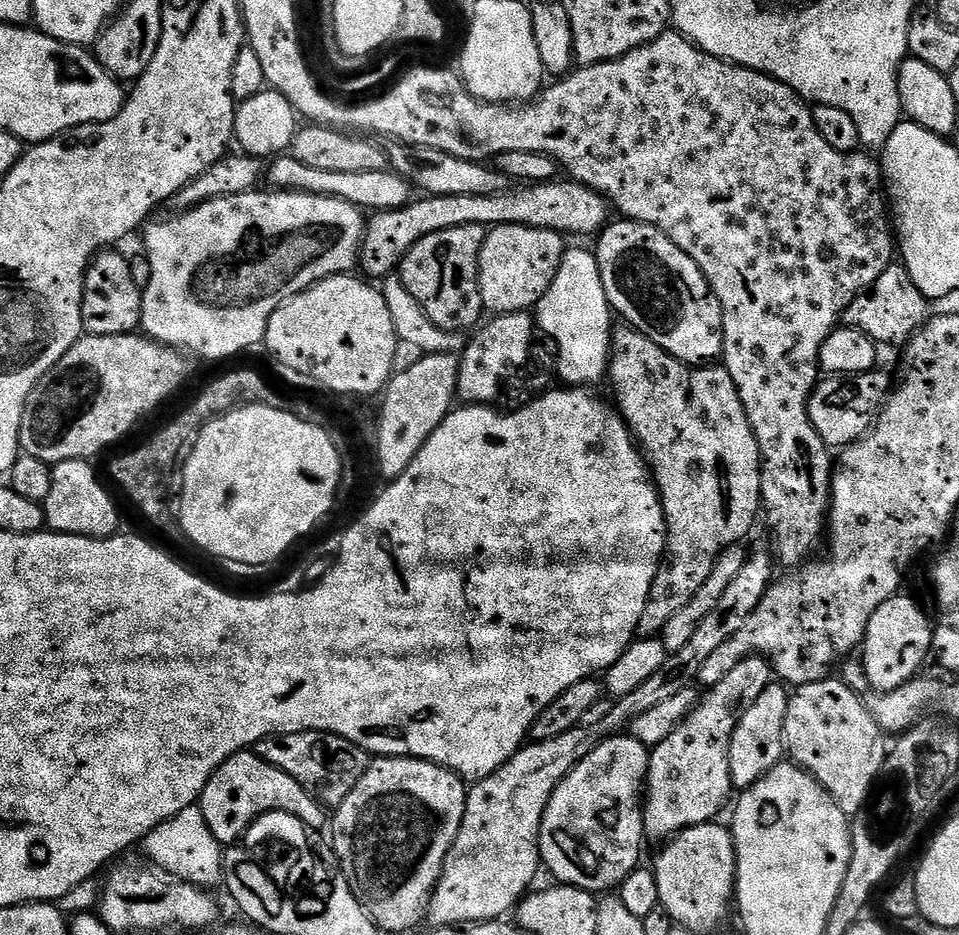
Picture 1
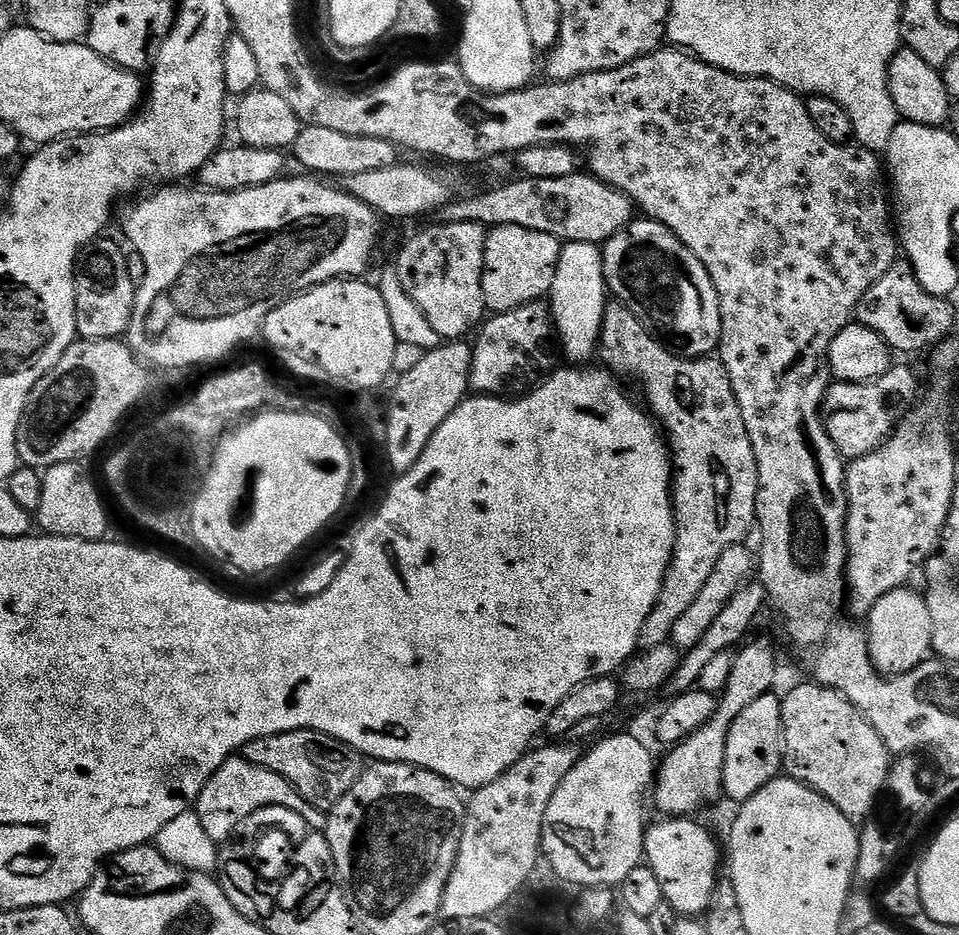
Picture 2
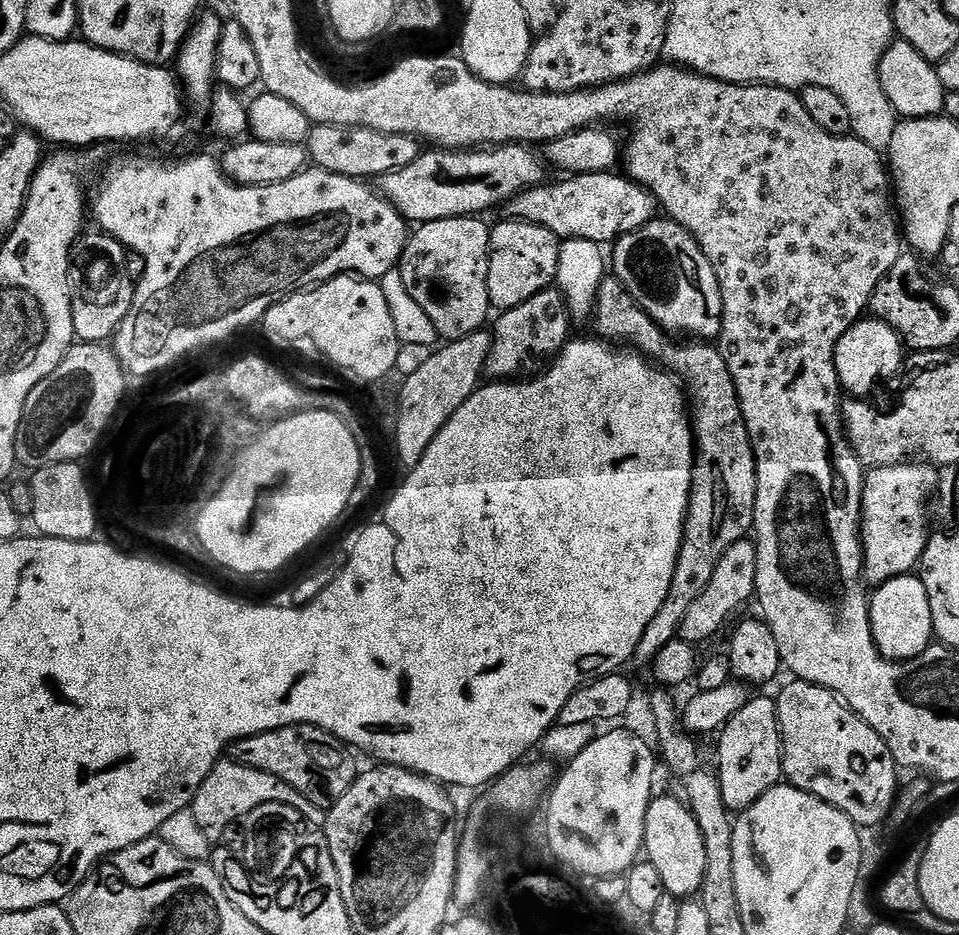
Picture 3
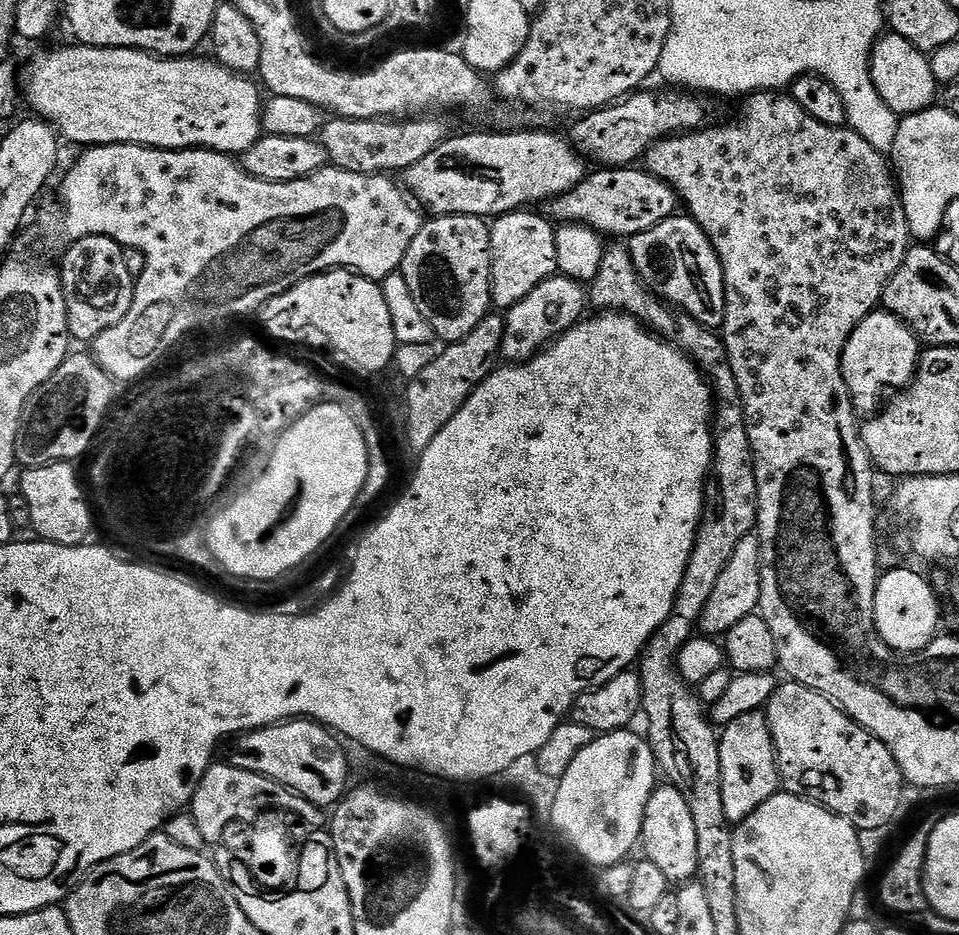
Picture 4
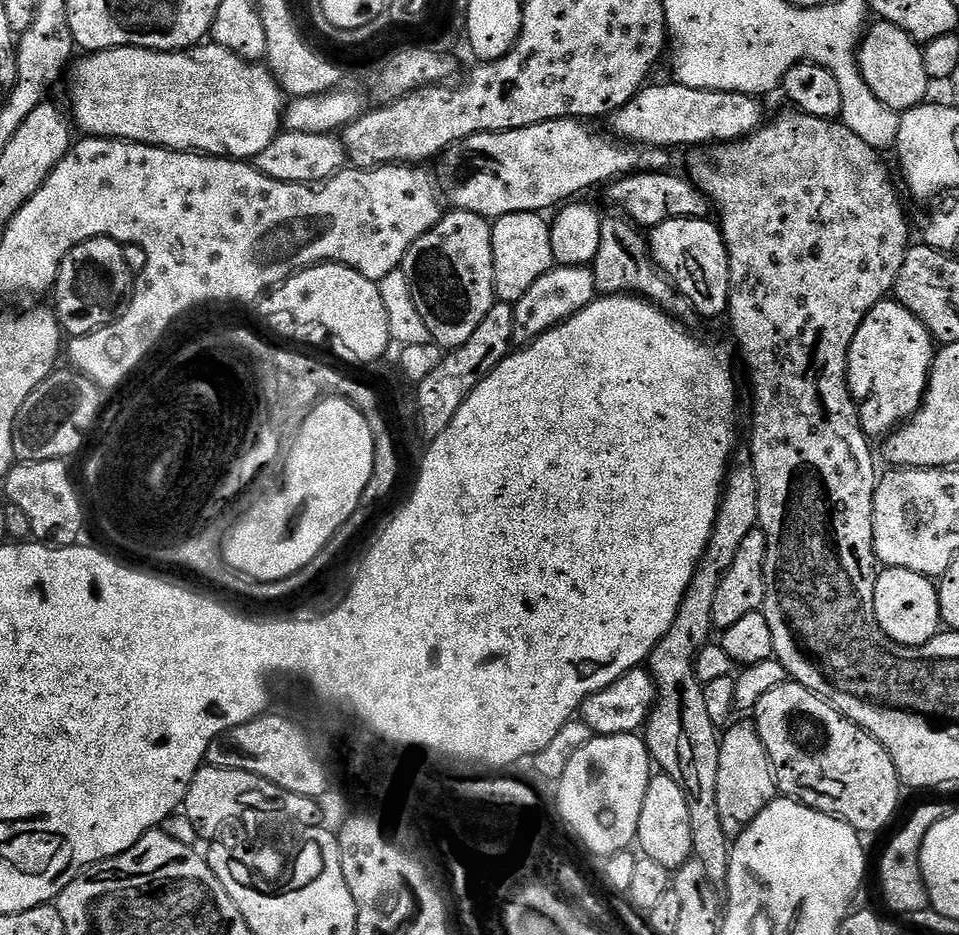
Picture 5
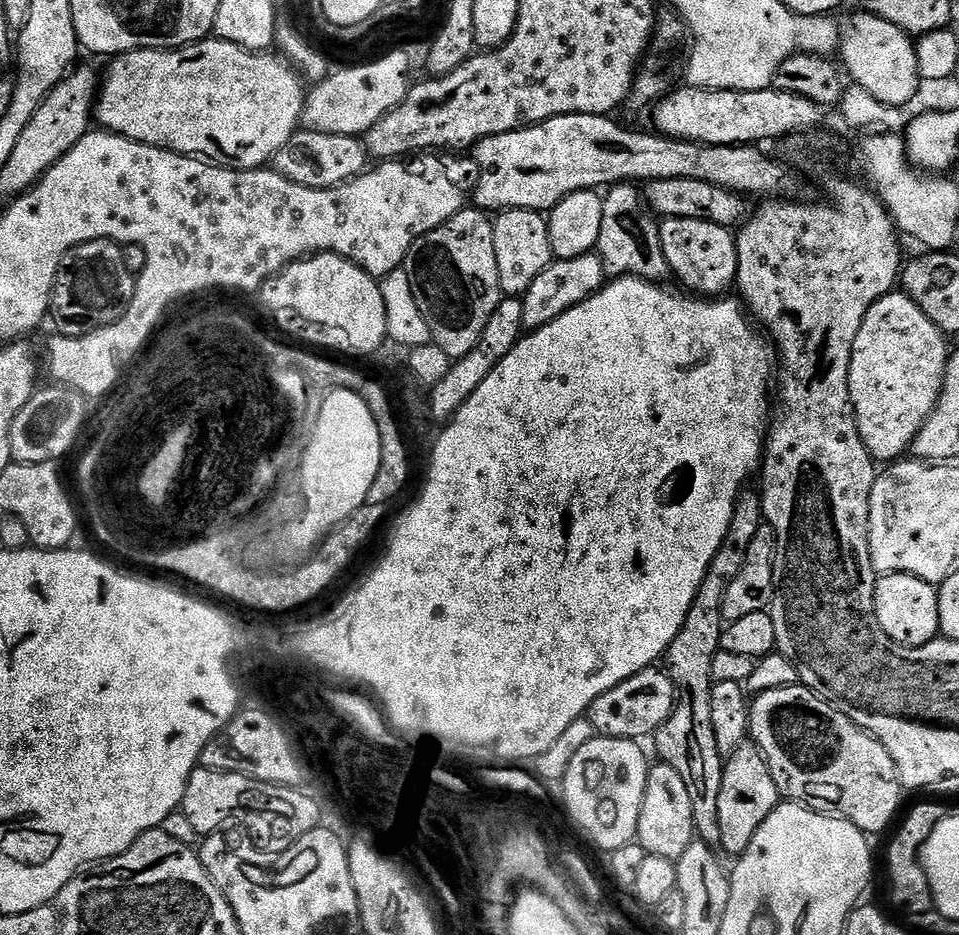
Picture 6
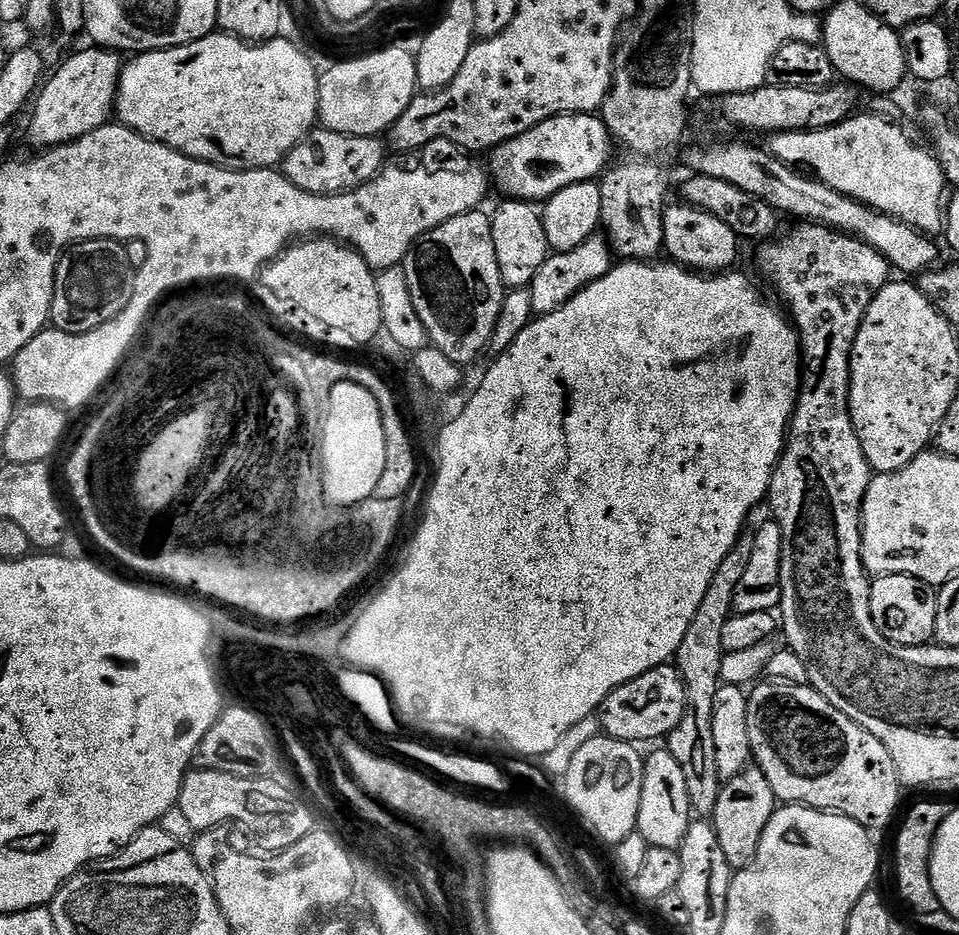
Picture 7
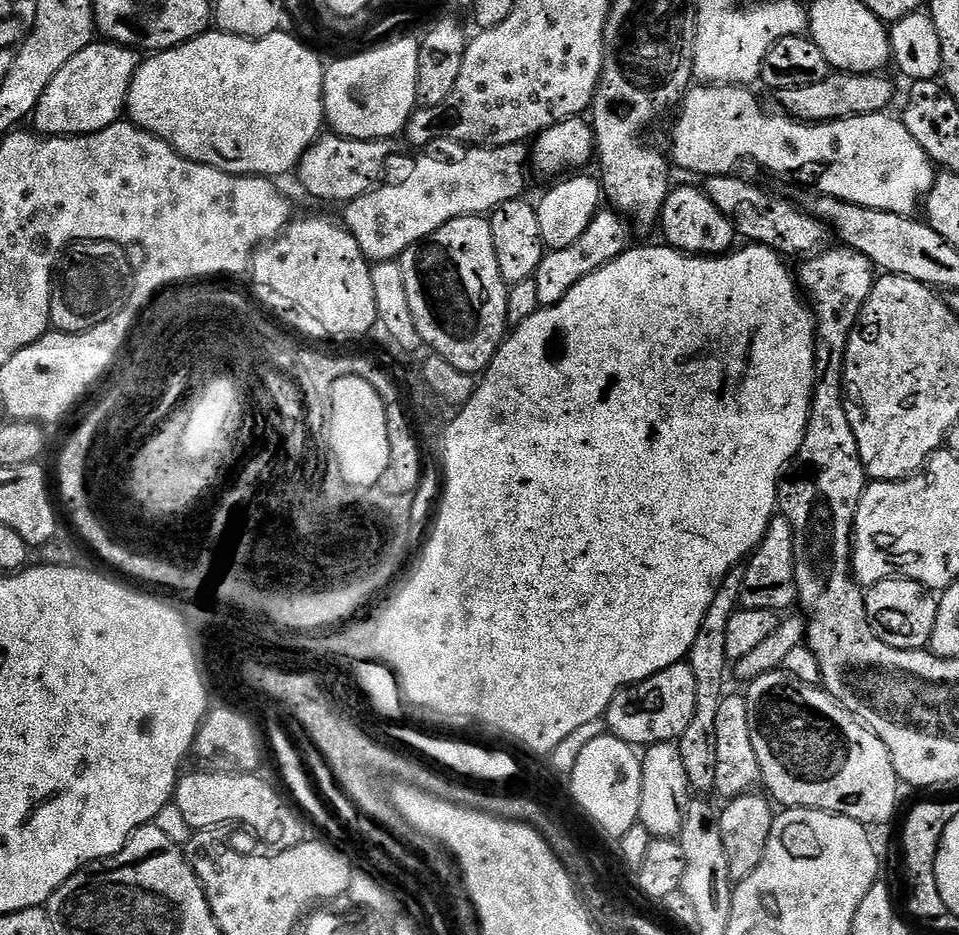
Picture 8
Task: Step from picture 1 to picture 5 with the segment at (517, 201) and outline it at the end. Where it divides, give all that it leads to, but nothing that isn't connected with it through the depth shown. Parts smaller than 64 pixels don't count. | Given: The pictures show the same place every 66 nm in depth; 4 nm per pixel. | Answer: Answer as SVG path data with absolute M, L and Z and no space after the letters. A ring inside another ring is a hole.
M672 170L662 172L634 172L631 176L621 176L619 180L613 180L607 185L608 200L612 204L617 204L617 209L622 210L633 224L644 230L657 228L662 222L671 220L703 220L709 215L710 201L696 189L691 179L675 176Z

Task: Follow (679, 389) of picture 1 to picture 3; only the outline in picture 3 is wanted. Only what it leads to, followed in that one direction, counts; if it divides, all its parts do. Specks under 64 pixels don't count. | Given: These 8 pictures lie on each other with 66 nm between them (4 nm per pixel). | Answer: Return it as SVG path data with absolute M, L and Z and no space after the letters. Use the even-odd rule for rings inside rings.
M611 274L605 275L596 291L595 320L595 335L599 339L627 346L686 382L686 395L690 401L690 419L696 442L692 493L688 503L688 516L684 520L684 541L680 547L678 562L674 566L674 582L670 582L670 594L666 594L666 602L662 602L662 610L654 614L650 626L646 626L646 634L642 634L642 642L638 642L636 656L644 659L644 662L650 662L655 656L662 654L662 650L670 646L672 640L679 637L682 620L686 618L698 594L706 590L710 578L714 575L714 566L722 562L722 554L726 554L726 550L730 550L734 542L745 539L753 531L754 510L756 509L756 453L752 450L746 422L742 418L734 378L730 378L730 370L715 343L695 338L677 338L673 333L665 331L659 324L654 323L650 314L642 310L642 306L638 306L638 302L634 302L626 286L622 286L622 282L616 280L616 277Z

